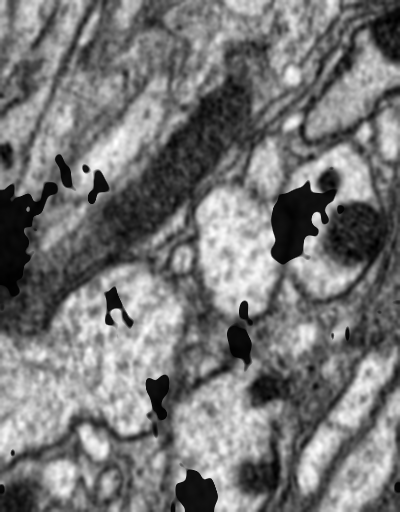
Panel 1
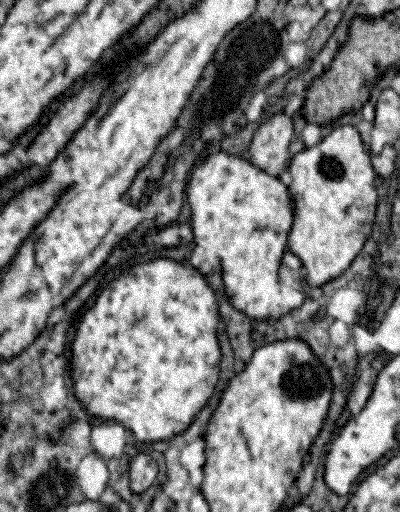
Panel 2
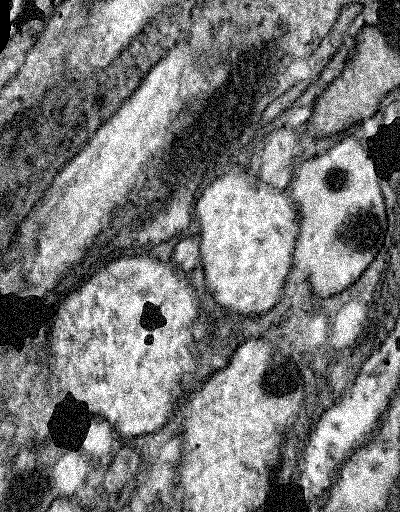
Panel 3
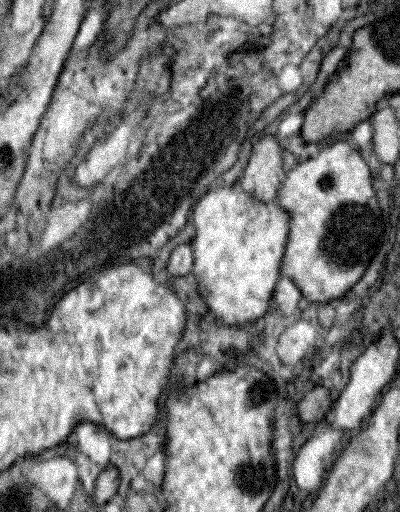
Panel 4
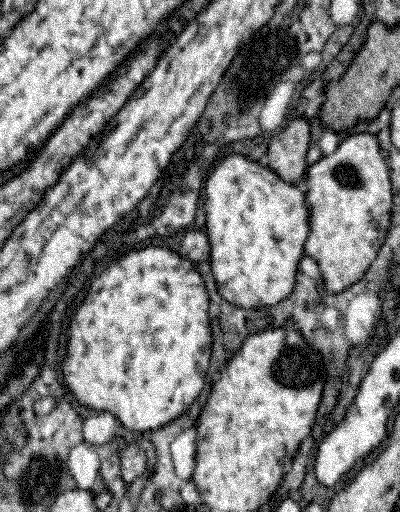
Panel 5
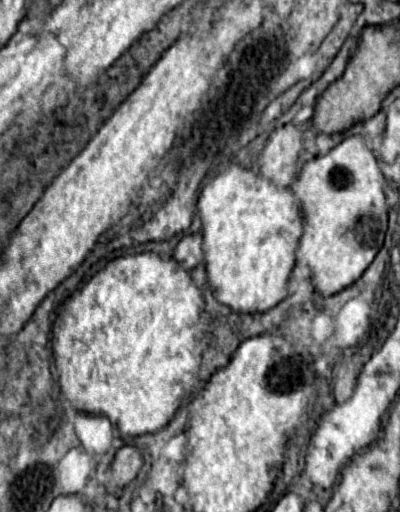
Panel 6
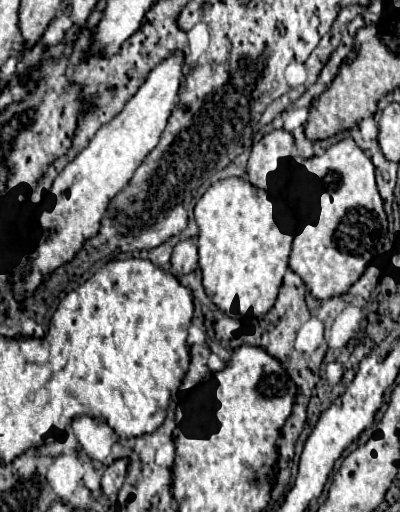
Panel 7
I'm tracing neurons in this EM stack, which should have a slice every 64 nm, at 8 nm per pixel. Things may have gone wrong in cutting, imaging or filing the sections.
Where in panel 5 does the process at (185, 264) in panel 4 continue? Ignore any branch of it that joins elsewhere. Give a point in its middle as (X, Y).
(196, 247)

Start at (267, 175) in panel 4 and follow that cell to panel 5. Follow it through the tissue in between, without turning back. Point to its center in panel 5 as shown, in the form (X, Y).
(287, 156)

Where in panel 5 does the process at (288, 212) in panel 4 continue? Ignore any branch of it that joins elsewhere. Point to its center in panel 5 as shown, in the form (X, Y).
(349, 195)

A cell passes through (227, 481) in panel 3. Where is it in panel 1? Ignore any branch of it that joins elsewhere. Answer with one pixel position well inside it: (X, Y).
(222, 471)

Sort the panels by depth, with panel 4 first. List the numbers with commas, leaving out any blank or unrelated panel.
4, 1, 7, 3, 6, 2, 5

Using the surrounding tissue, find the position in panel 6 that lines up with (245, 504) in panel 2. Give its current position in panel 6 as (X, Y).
(232, 495)

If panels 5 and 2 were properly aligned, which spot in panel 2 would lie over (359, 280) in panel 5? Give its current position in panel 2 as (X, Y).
(346, 271)

